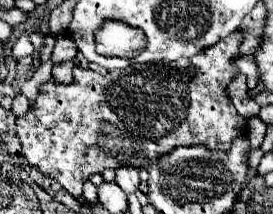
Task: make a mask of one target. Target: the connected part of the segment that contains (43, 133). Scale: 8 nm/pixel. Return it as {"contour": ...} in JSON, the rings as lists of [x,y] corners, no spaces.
{"contour":[[[239,28],[227,40],[195,54],[193,58],[181,58],[175,62],[149,62],[131,64],[127,70],[111,70],[105,76],[73,68],[73,84],[57,84],[53,80],[39,86],[39,94],[27,114],[17,118],[17,134],[23,144],[23,154],[33,168],[61,182],[61,186],[75,198],[81,196],[83,180],[91,178],[95,172],[103,172],[119,166],[145,168],[151,160],[171,152],[177,146],[203,144],[213,150],[227,152],[231,140],[245,132],[247,120],[229,102],[227,86],[239,74],[233,60],[241,56],[239,46],[243,42],[243,30]]]}

